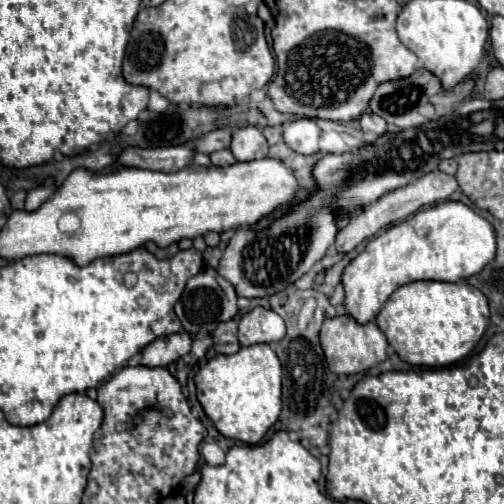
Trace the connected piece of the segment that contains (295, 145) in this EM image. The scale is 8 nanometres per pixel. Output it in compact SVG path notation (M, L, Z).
M298 118L294 122L286 122L282 126L282 138L296 154L318 154L320 128L316 126L316 120Z

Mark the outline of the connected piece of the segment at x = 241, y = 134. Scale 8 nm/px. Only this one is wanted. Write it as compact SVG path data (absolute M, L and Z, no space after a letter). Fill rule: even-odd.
M244 126L232 132L230 150L238 162L258 160L268 156L268 142L256 126Z

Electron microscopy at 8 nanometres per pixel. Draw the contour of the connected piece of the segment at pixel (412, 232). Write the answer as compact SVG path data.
M446 200L412 214L392 228L386 228L380 236L366 244L366 248L346 266L342 274L342 284L346 290L344 306L356 322L366 324L376 318L378 310L396 288L416 280L460 282L478 274L494 258L494 226L470 206Z

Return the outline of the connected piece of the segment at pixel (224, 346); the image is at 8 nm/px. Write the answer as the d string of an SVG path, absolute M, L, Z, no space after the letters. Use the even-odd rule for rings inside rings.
M236 320L218 324L218 328L212 332L212 340L214 340L214 350L218 354L236 354L240 350Z

